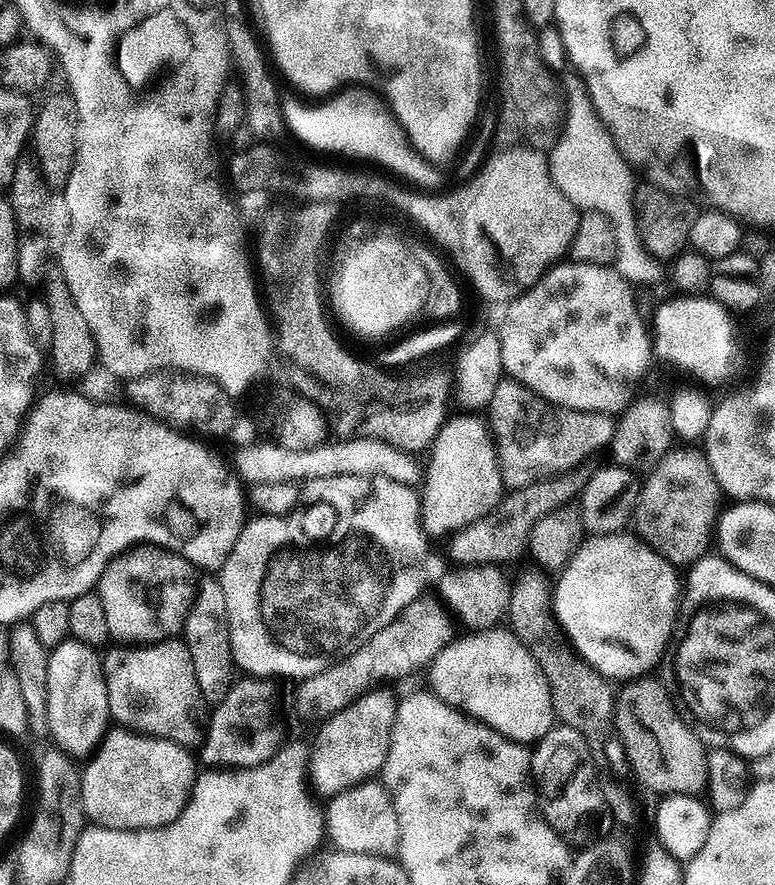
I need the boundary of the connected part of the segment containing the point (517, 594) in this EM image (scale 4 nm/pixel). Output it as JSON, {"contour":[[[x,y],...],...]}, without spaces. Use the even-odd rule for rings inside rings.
{"contour":[[[530,564],[513,577],[506,613],[507,627],[530,650],[538,670],[546,674],[550,686],[550,702],[559,723],[578,730],[587,738],[589,744],[600,746],[605,743],[608,730],[614,722],[614,688],[607,679],[595,672],[578,655],[570,643],[552,609],[553,587],[549,575],[537,565]],[[612,688],[613,692],[612,692]]]}

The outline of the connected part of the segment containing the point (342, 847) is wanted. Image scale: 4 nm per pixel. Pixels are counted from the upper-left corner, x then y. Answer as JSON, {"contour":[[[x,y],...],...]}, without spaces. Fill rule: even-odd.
{"contour":[[[365,782],[347,788],[344,792],[339,792],[327,801],[324,812],[324,827],[327,839],[332,839],[331,847],[342,852],[353,852],[354,854],[370,854],[371,856],[386,856],[389,858],[396,856],[398,846],[398,814],[394,814],[394,806],[387,788],[380,782]]]}

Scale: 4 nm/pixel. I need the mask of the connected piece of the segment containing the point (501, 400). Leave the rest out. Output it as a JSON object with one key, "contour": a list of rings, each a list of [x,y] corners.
{"contour":[[[502,378],[498,386],[494,386],[494,398],[490,398],[486,409],[486,423],[492,434],[492,443],[496,445],[496,461],[500,467],[500,476],[504,480],[505,489],[508,490],[525,488],[530,486],[530,482],[538,482],[545,476],[558,476],[579,465],[583,456],[592,456],[603,448],[605,451],[611,445],[614,429],[614,420],[609,413],[583,412],[551,404],[525,384],[511,378]]]}

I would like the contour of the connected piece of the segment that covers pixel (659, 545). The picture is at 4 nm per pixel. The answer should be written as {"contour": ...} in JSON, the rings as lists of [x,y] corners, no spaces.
{"contour":[[[673,447],[656,465],[652,472],[640,485],[640,496],[634,509],[634,532],[641,540],[646,541],[658,554],[662,554],[670,563],[677,566],[691,566],[703,556],[709,555],[714,544],[716,521],[722,511],[722,491],[718,478],[710,466],[708,457],[699,447]]]}

